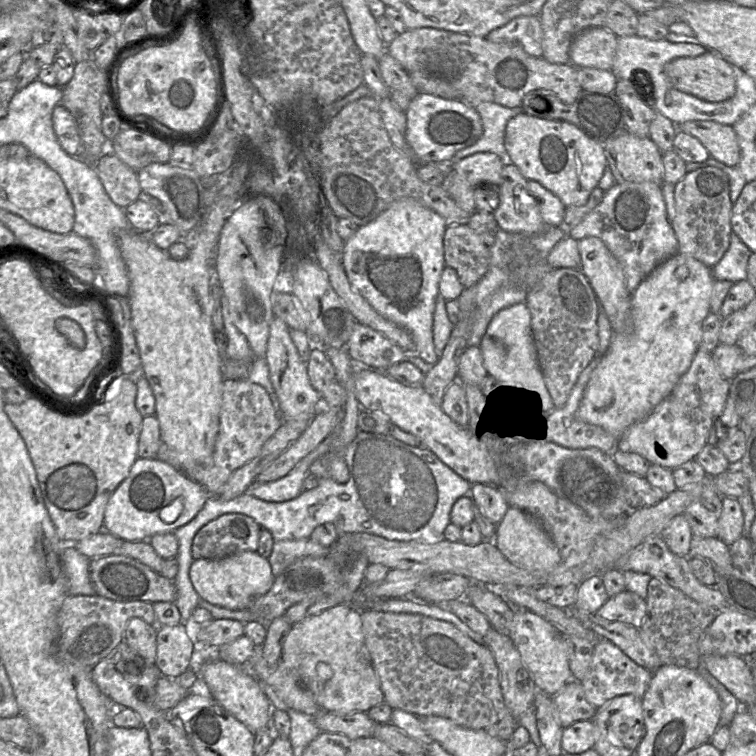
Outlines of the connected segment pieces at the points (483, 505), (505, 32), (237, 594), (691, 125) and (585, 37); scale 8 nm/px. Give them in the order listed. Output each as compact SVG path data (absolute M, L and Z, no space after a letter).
M473 484L469 496L480 512L495 525L501 522L510 507L505 494L495 486Z
M538 15L516 17L491 31L485 38L494 43L516 42L534 57L542 57L543 54L543 30Z
M237 551L220 559L195 559L189 575L203 600L233 610L248 609L256 598L269 591L275 578L268 559L257 551Z
M687 121L679 130L697 138L710 156L730 167L738 167L740 148L732 126L714 121Z
M591 27L578 33L569 48L570 63L575 67L612 70L617 36L605 27Z

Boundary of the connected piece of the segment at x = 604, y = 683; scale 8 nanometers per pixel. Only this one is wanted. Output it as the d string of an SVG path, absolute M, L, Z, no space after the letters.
M601 638L595 644L588 672L579 682L584 688L586 699L598 709L606 701L619 695L632 694L643 698L652 674L653 672L638 665L614 643Z

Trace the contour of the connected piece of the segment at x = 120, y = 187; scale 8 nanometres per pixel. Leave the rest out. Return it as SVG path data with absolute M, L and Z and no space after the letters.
M114 153L103 154L94 168L107 194L120 208L126 208L141 197L137 172Z

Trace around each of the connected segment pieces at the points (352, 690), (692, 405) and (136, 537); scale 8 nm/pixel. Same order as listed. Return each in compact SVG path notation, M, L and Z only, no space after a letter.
M340 604L293 624L282 648L281 662L296 671L302 685L315 697L322 711L335 714L367 713L384 702L378 675L373 667L362 631L361 610Z
M698 350L689 369L681 376L672 393L644 419L632 424L618 439L617 449L637 453L656 464L673 470L695 460L707 444L714 421L722 413L731 380L724 378L709 352Z
M138 457L128 476L110 496L103 524L122 540L146 541L158 533L173 532L202 509L211 494L200 483L159 459Z

